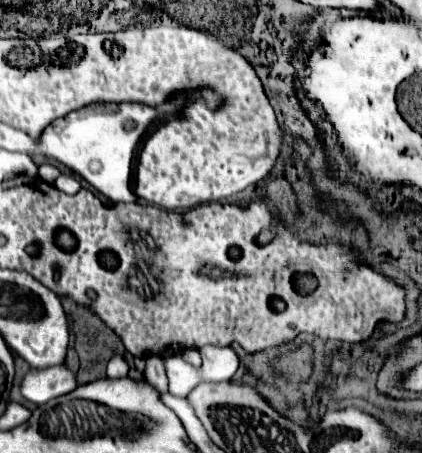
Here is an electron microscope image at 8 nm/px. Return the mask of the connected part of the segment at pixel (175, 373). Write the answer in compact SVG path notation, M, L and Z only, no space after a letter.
M166 357L164 367L170 381L170 393L176 397L186 397L200 383L196 367L188 365L182 357Z

